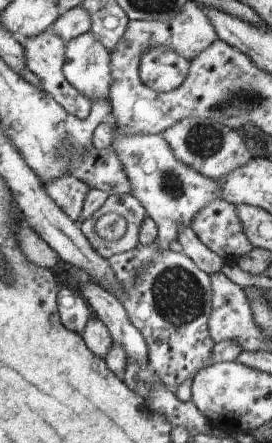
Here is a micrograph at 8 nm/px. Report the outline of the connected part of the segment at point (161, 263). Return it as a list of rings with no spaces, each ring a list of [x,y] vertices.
[[[157,240],[148,246],[139,242],[132,250],[112,255],[108,260],[123,286],[123,294],[116,298],[122,303],[132,324],[143,334],[149,350],[148,362],[158,373],[163,384],[175,389],[188,376],[194,376],[202,366],[206,367],[204,364],[211,364],[207,359],[215,342],[207,325],[213,295],[209,274],[200,270],[183,252],[175,252],[169,248],[160,252]]]

